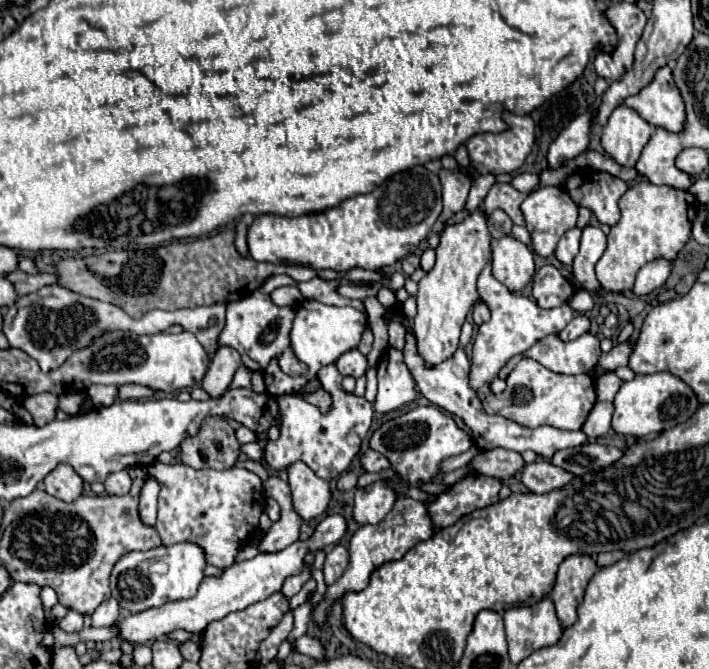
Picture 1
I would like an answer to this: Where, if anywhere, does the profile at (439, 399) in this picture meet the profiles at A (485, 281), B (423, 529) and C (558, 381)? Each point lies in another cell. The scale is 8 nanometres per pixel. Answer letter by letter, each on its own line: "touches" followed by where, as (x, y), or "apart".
A: touches (467, 378)
B: apart
C: touches (523, 424)

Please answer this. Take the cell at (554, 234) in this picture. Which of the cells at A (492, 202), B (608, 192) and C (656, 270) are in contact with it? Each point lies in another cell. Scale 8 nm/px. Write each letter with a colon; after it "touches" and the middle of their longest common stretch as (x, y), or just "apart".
A: touches (521, 210)
B: touches (569, 197)
C: apart

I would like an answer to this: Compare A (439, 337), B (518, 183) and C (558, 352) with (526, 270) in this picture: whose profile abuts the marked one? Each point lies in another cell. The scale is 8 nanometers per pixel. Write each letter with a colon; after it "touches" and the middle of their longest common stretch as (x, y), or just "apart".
A: touches (490, 250)
B: apart
C: apart

